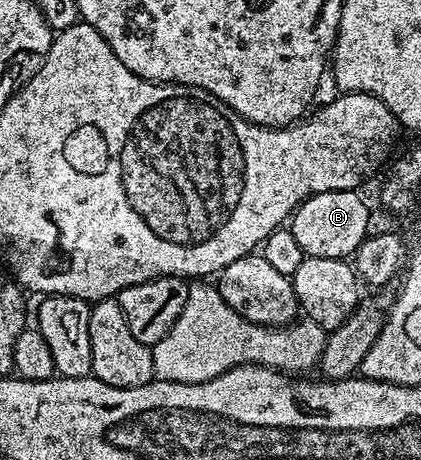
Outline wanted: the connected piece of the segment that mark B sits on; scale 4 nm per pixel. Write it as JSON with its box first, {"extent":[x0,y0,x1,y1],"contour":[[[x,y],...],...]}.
{"extent":[288,191,371,260],"contour":[[[357,191],[325,192],[310,196],[294,209],[288,227],[292,234],[296,234],[296,242],[300,242],[303,254],[337,260],[353,257],[371,231],[370,208],[358,195]]]}

